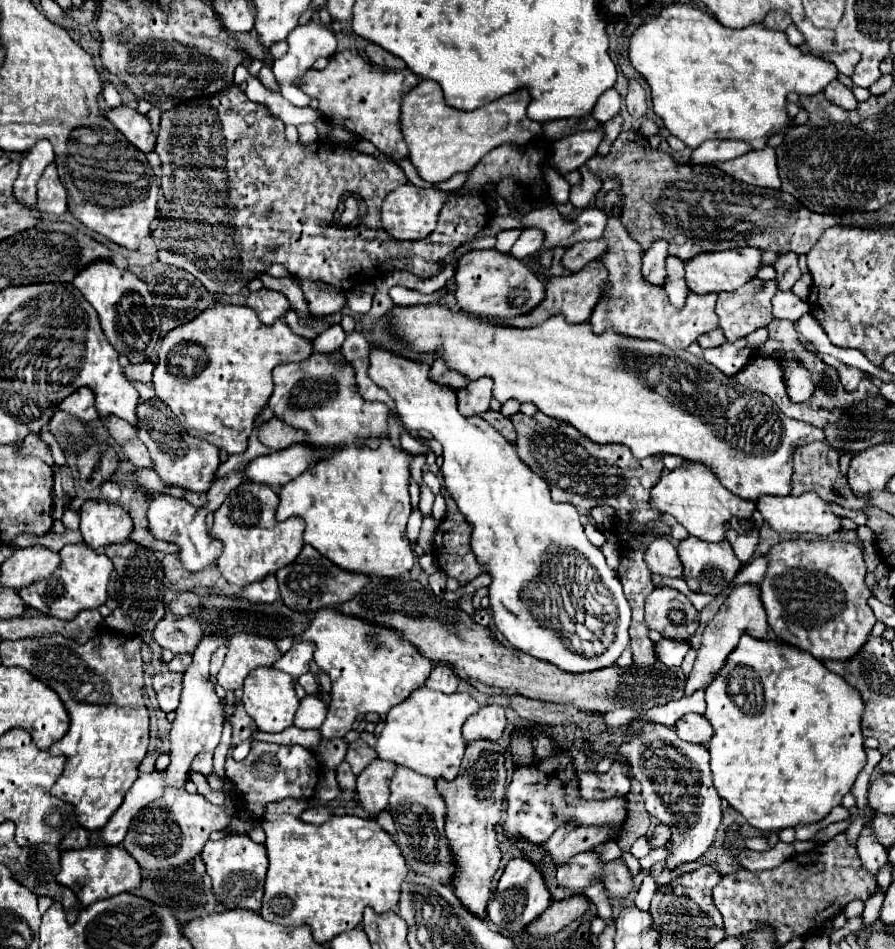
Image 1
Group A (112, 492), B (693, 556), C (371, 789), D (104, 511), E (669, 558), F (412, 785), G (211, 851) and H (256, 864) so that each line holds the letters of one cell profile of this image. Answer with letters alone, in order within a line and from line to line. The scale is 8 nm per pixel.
A
B
C
D
E
F
G H

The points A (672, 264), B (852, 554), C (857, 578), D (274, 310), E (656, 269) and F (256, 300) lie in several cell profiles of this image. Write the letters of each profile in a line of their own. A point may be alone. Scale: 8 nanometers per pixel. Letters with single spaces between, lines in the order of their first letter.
A
B C
D F
E

